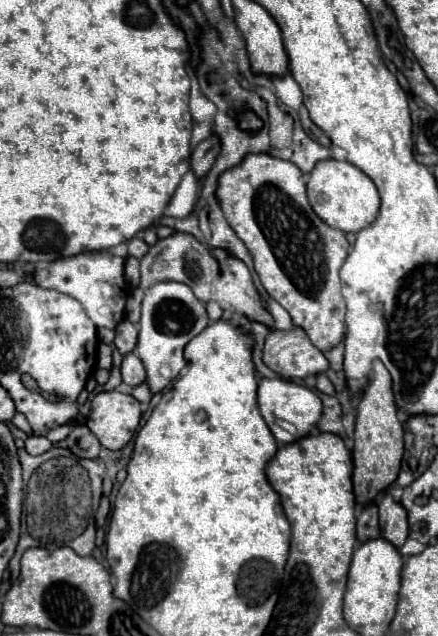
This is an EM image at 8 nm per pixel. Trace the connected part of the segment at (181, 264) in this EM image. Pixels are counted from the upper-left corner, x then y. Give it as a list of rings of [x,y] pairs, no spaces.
[[[173,233],[165,239],[159,239],[151,249],[149,253],[141,259],[141,283],[137,287],[137,291],[133,291],[133,295],[127,299],[127,307],[125,307],[125,313],[127,313],[127,319],[137,323],[139,317],[141,317],[141,299],[143,299],[143,293],[155,285],[155,283],[161,283],[161,281],[179,281],[179,283],[185,283],[193,289],[195,297],[203,303],[207,303],[211,299],[211,285],[221,277],[221,269],[219,269],[219,261],[211,255],[209,247],[203,245],[201,241],[197,241],[193,235],[189,233]]]

